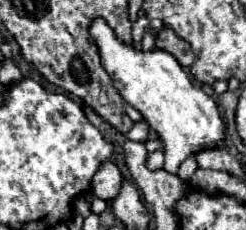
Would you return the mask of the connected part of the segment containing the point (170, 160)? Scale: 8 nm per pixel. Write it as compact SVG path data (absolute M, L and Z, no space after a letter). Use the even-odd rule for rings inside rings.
M103 17L93 19L89 35L95 41L101 55L101 65L111 75L119 95L131 107L143 113L149 127L159 135L165 149L163 169L167 173L177 173L179 165L203 147L221 145L225 127L217 103L205 91L191 83L189 75L183 71L183 67L171 53L163 49L141 51L135 45L123 43L121 39L117 39L115 31L107 25Z

